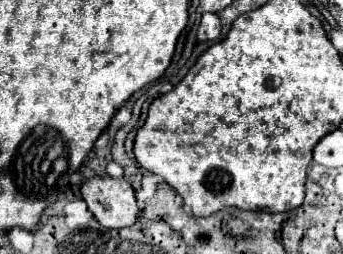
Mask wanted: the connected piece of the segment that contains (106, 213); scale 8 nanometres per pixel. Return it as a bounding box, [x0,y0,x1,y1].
[81,178,139,228]

